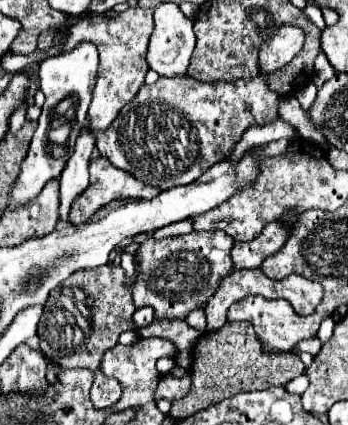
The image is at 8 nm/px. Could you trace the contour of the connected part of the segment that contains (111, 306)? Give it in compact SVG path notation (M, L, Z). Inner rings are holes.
M134 256L136 272L132 277L129 287L125 287L125 271L115 265L95 267L77 271L71 275L61 287L55 287L43 307L43 317L39 321L39 339L41 339L41 351L55 361L59 367L87 367L95 371L95 381L91 385L91 403L97 409L105 409L117 403L121 397L121 385L115 379L105 377L97 371L99 361L107 349L113 349L117 345L117 337L123 331L133 329L132 290L137 275L139 263ZM83 293L83 295L79 295Z

